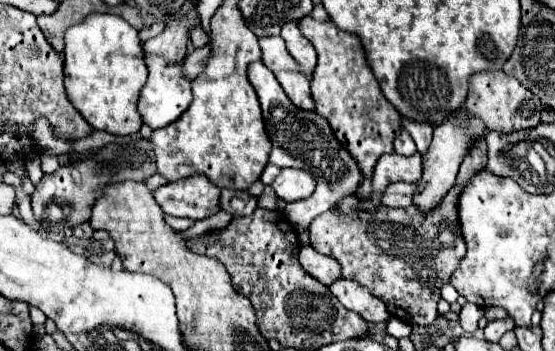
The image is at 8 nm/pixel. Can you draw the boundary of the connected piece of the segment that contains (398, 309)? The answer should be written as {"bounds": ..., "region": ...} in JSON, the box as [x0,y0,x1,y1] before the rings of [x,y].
{"bounds":[309,137,487,327],"region":[[[477,137],[461,163],[457,185],[427,217],[409,205],[405,209],[381,207],[379,211],[353,211],[349,215],[321,213],[309,225],[311,247],[339,261],[343,277],[367,287],[381,299],[393,317],[411,325],[429,327],[437,319],[439,289],[449,283],[453,271],[465,255],[465,241],[457,223],[457,197],[469,177],[487,165],[485,137]]]}

